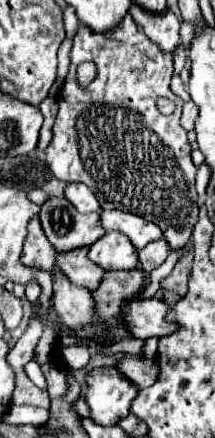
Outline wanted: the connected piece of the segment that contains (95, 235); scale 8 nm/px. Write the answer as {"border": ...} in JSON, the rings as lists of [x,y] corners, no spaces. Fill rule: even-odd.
{"border":[[[50,196],[40,206],[38,218],[46,238],[60,252],[90,246],[106,234],[100,224],[100,210],[80,214],[66,198]]]}

